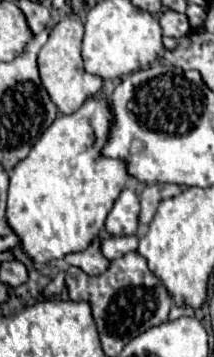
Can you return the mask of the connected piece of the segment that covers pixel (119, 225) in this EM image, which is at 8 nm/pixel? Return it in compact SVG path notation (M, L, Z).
M123 189L111 213L107 215L105 227L111 235L133 235L137 233L137 225L139 225L137 217L139 217L139 199L135 191Z

